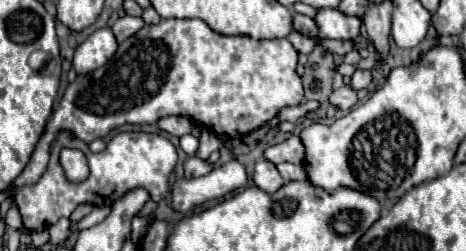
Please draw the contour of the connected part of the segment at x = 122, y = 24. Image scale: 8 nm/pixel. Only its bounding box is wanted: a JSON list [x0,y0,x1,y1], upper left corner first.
[112,17,144,43]

